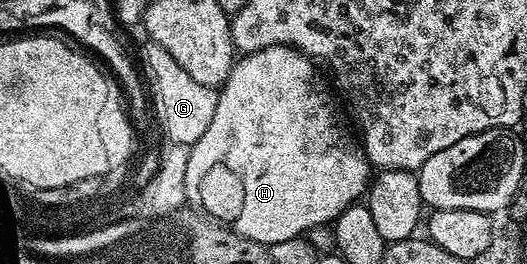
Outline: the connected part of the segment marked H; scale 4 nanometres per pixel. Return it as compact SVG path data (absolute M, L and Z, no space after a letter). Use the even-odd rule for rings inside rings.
M273 45L264 47L255 53L239 56L232 65L225 84L218 89L216 115L212 115L212 123L208 123L208 131L204 131L204 135L200 135L197 143L189 146L188 149L190 158L188 159L188 171L185 174L186 201L232 231L248 239L256 239L261 245L267 247L293 237L303 236L312 227L330 225L349 205L363 200L372 180L372 166L370 160L366 158L366 150L360 147L355 138L353 141L346 134L344 126L338 125L338 109L334 106L334 101L330 98L325 83L314 81L314 68L316 65L311 58L290 45Z

